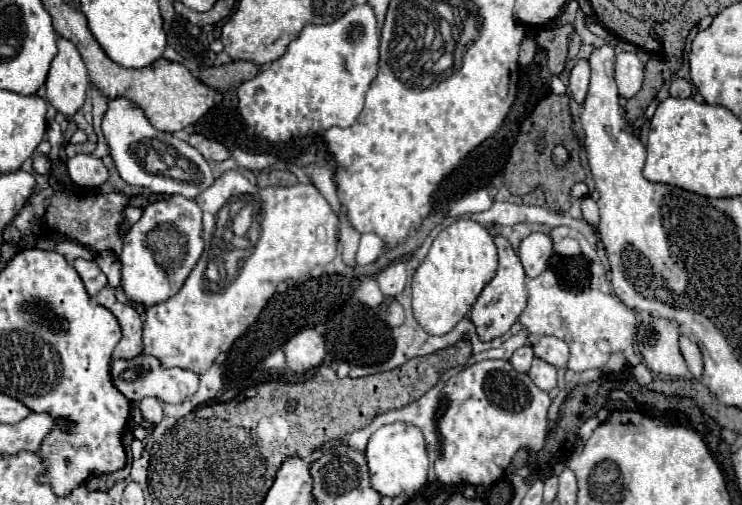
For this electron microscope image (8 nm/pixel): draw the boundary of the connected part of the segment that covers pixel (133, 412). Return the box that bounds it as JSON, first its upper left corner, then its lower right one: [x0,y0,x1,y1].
[128,401,156,431]

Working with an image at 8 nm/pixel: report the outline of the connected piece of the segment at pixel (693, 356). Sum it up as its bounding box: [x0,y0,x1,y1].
[680,337,702,379]

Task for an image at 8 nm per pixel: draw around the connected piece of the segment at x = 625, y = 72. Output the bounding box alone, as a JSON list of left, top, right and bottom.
[616,53,644,97]

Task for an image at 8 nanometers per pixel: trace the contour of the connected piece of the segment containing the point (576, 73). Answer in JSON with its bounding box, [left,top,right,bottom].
[568,59,590,103]

